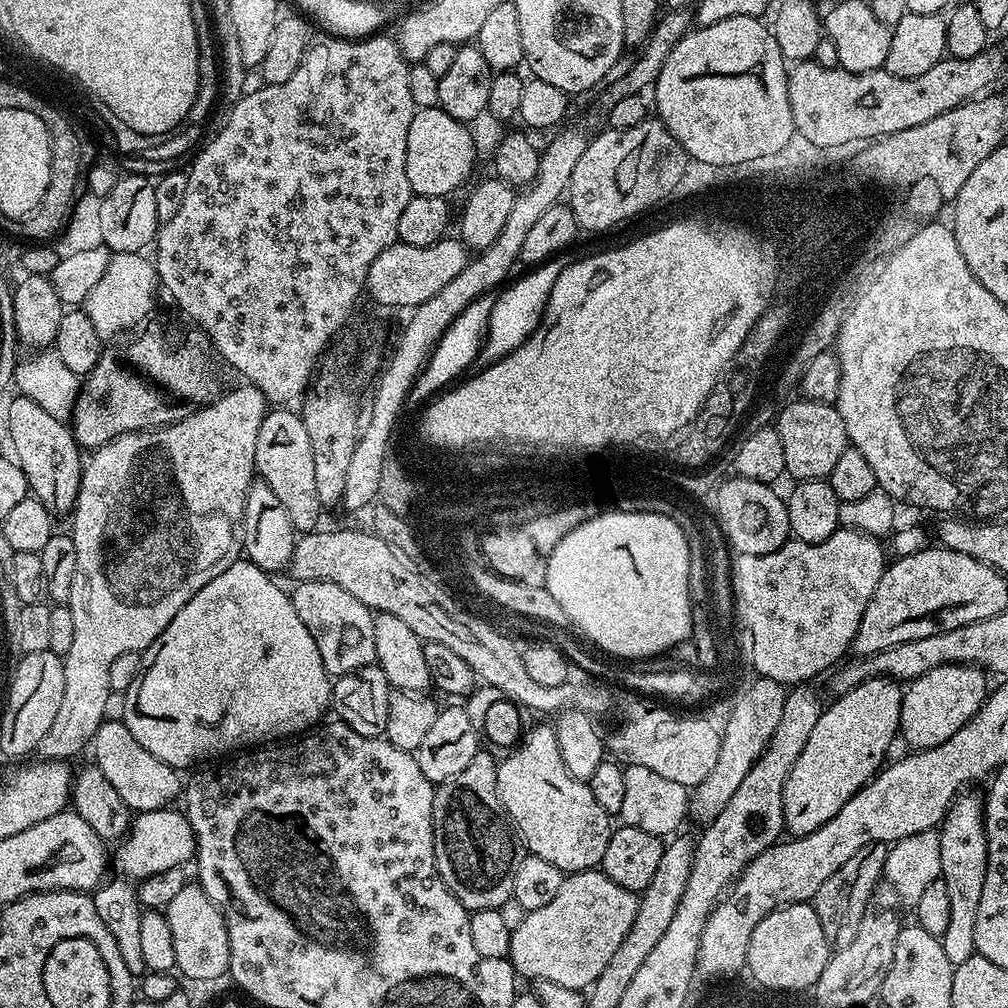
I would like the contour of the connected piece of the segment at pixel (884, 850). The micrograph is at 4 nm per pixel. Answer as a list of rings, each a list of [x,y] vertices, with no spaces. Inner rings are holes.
[[[867,844],[848,859],[835,874],[830,874],[826,882],[822,882],[822,890],[818,890],[814,907],[818,920],[822,922],[822,930],[826,933],[829,949],[845,948],[854,942],[854,934],[858,934],[858,926],[862,926],[862,918],[867,914],[874,900],[874,893],[884,875],[884,863],[888,857],[889,845]]]

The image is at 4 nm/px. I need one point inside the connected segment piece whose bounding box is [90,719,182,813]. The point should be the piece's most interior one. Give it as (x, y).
(144, 783)

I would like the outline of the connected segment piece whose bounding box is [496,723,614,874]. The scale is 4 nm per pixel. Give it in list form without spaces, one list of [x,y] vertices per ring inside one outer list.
[[[551,723],[540,724],[537,728],[530,727],[523,733],[522,743],[513,747],[507,753],[505,760],[501,759],[496,765],[496,789],[505,814],[512,821],[515,835],[519,837],[531,855],[546,858],[546,862],[554,862],[565,874],[587,872],[599,869],[602,854],[606,854],[606,842],[610,842],[614,831],[610,814],[598,806],[594,794],[590,794],[587,783],[576,780],[566,770],[562,762],[562,754],[558,750],[556,729]]]

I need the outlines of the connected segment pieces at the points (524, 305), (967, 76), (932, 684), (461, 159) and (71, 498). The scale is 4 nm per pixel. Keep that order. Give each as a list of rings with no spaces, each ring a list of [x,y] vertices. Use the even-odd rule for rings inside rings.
[[[558,254],[543,264],[531,269],[530,273],[518,279],[510,289],[503,289],[496,297],[491,310],[489,326],[480,352],[475,357],[473,369],[480,371],[496,364],[501,358],[508,356],[522,342],[528,340],[530,334],[539,326],[544,310],[548,305],[550,290],[557,281],[558,274],[571,263],[571,257]]]
[[[985,50],[974,58],[939,60],[926,74],[918,74],[918,78],[898,78],[884,68],[869,72],[847,72],[845,68],[827,68],[815,58],[793,63],[788,68],[788,93],[790,94],[790,110],[794,114],[794,126],[797,133],[810,138],[815,145],[835,150],[842,149],[843,144],[856,144],[859,140],[871,142],[882,136],[889,136],[898,130],[910,130],[910,126],[922,126],[922,122],[930,122],[930,118],[938,118],[938,114],[946,114],[946,110],[965,104],[967,100],[979,97],[1000,76],[1004,68],[1004,60],[993,50]]]
[[[943,664],[911,681],[904,688],[900,732],[912,750],[938,746],[958,734],[985,704],[990,691],[989,677],[971,664]]]
[[[438,106],[414,114],[406,134],[406,178],[415,195],[448,198],[463,186],[476,164],[476,140],[468,128],[465,121],[450,118]]]
[[[19,394],[8,404],[8,436],[12,439],[11,455],[26,474],[31,495],[36,497],[53,517],[67,517],[76,507],[82,471],[82,449],[72,437],[71,427],[65,421],[46,414],[38,402]]]

